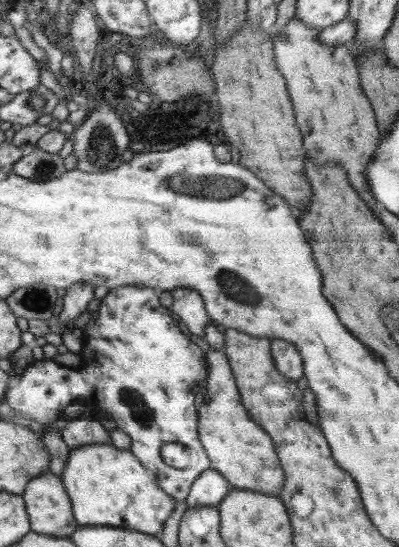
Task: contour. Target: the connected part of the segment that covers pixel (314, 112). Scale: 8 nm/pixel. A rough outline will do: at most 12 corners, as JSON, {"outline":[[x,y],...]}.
{"outline":[[294,16],[272,39],[306,158],[366,173],[381,142],[347,46]]}

